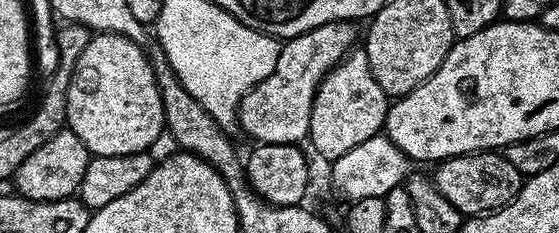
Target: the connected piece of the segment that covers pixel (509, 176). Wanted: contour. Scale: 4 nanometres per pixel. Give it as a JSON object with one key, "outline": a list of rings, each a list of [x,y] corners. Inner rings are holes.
{"outline":[[[497,150],[473,152],[469,156],[453,156],[436,165],[437,172],[432,178],[438,190],[466,217],[480,216],[487,212],[497,212],[507,206],[521,193],[523,177],[518,168],[504,154]]]}

